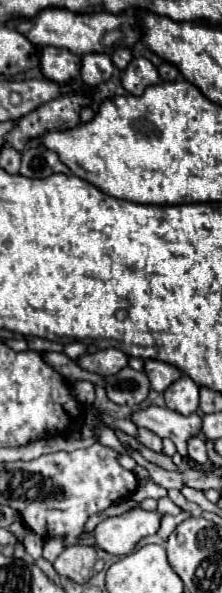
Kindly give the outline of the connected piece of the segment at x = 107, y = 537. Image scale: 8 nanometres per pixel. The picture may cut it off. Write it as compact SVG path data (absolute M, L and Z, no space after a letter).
M131 509L119 517L109 517L95 527L97 547L111 555L127 555L147 535L155 535L161 525L159 511Z

